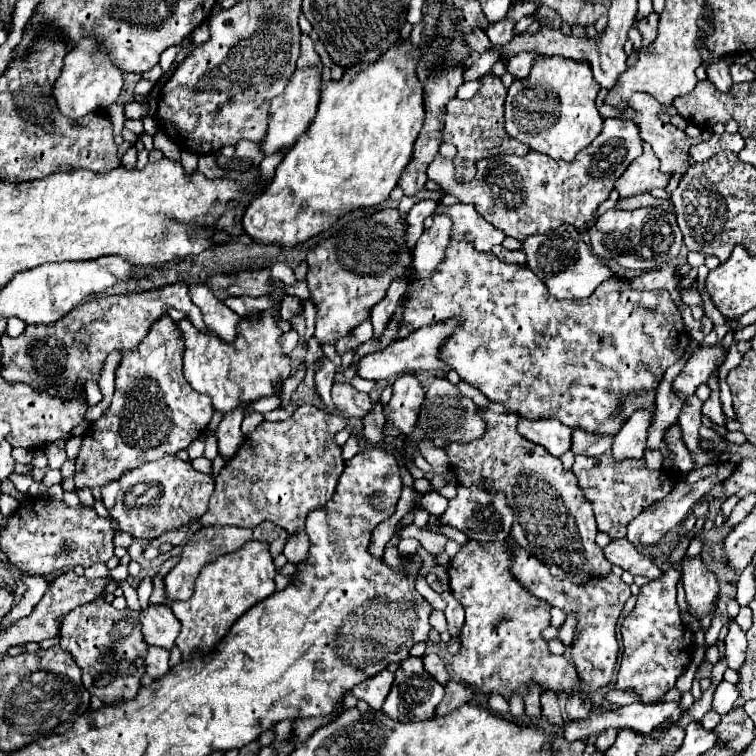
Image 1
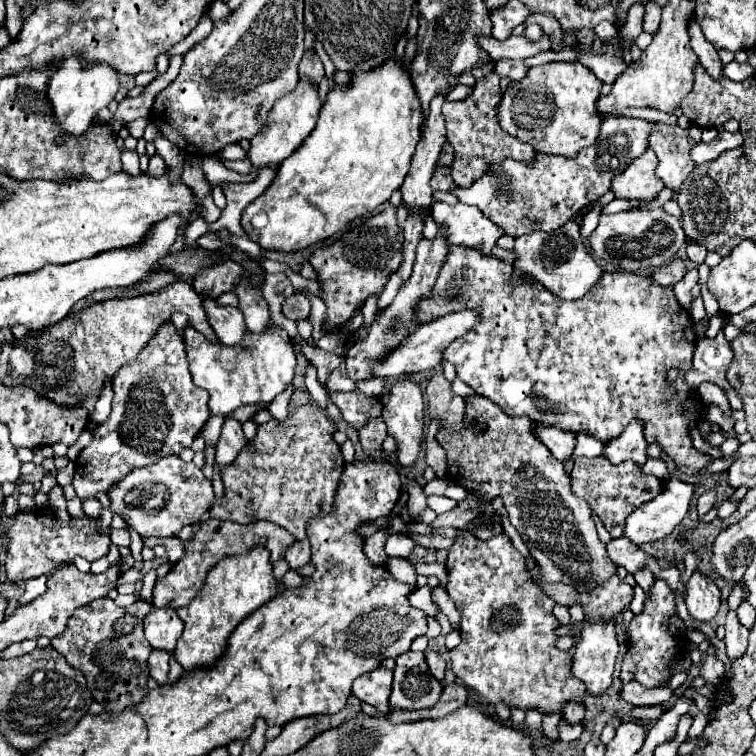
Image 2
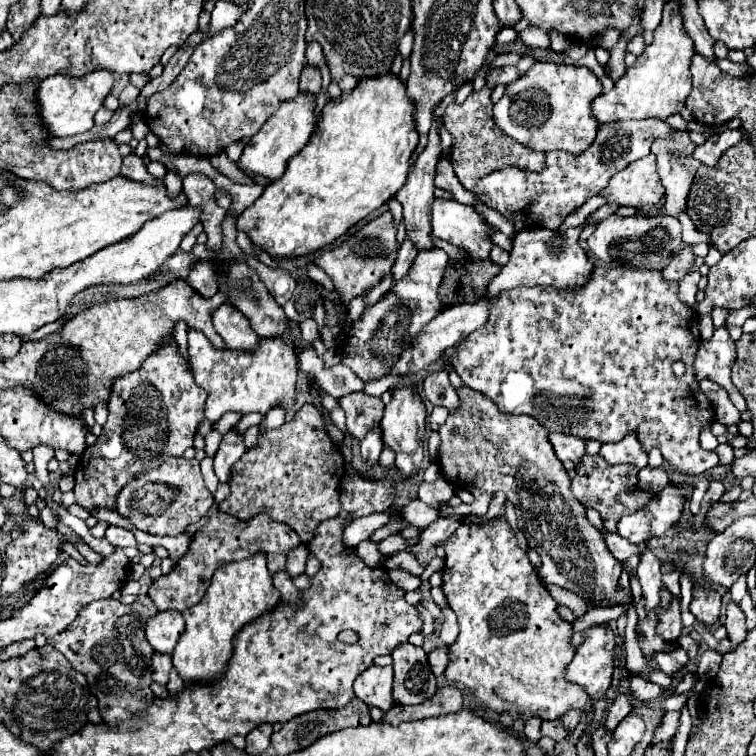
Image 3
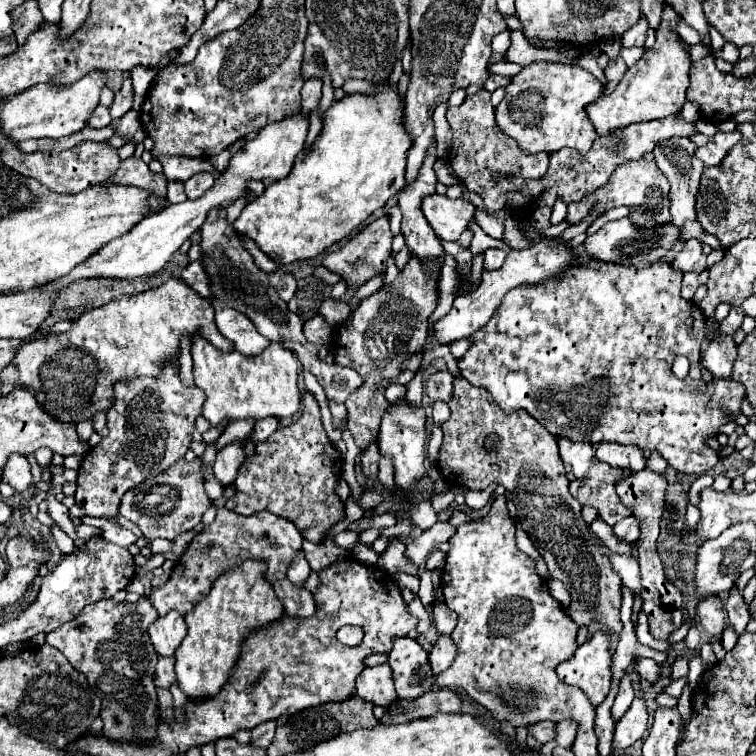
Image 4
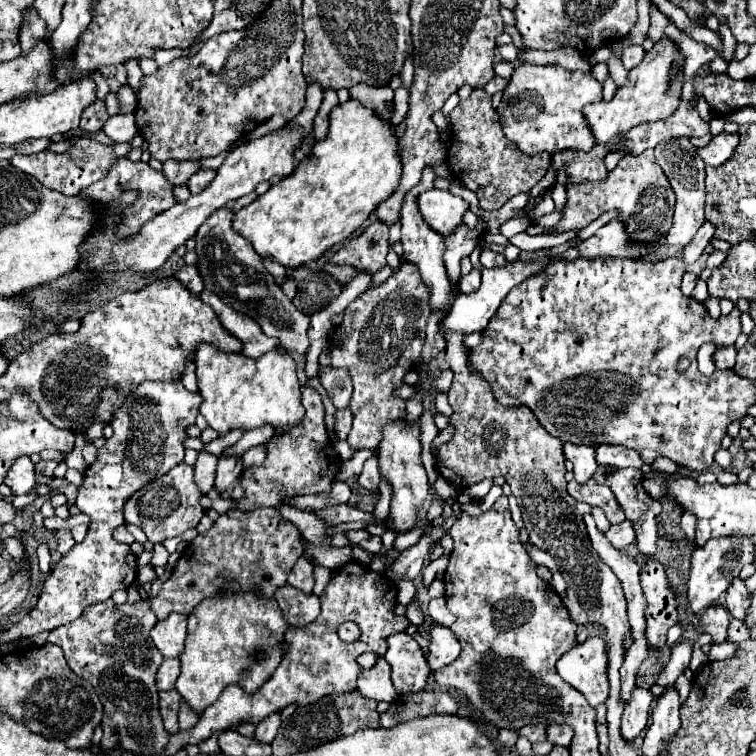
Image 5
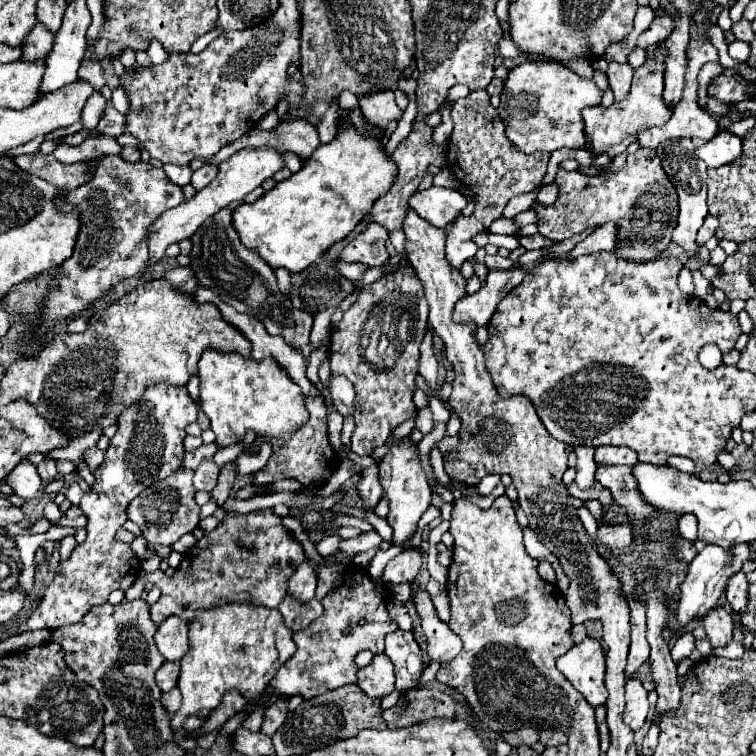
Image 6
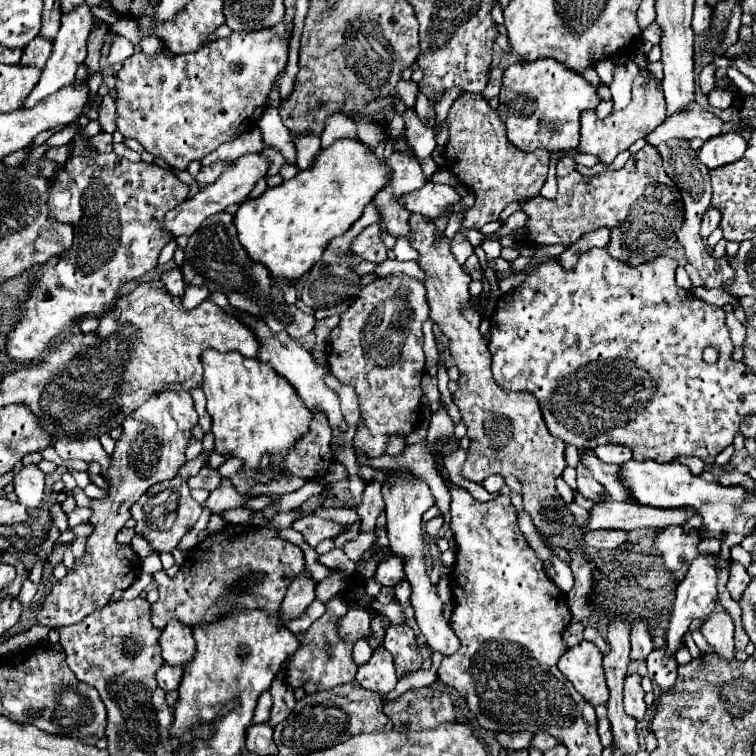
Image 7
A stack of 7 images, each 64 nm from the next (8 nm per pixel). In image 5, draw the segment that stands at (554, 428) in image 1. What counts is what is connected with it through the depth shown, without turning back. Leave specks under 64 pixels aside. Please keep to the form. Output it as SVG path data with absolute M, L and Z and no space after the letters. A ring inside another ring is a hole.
M564 444L564 456L572 458L574 464L574 480L576 482L586 482L592 476L592 470L598 468L596 460L594 460L594 446L578 446L578 444Z

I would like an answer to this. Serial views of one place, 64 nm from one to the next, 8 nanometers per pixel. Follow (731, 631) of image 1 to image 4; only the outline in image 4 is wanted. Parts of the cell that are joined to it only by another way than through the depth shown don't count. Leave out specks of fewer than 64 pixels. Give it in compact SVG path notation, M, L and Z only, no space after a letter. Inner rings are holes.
M736 586L730 590L730 596L728 596L724 608L726 608L728 622L736 628L738 634L742 634L750 620L750 612L748 612L748 604L744 602L744 594Z

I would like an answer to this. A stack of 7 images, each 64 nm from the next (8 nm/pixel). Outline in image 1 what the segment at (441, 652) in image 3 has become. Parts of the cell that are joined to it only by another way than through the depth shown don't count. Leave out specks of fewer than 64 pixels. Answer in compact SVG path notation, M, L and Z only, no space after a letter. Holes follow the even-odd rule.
M426 654L424 656L424 668L426 672L430 672L440 684L446 684L450 680L448 672L446 672L446 666L442 662L442 658L438 654Z

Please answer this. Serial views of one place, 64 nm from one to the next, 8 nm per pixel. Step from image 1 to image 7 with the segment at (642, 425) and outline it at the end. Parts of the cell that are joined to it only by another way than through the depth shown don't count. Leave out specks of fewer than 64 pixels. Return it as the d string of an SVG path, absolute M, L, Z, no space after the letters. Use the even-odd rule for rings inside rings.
M604 444L594 448L594 454L602 460L602 462L610 462L610 464L622 464L626 460L630 460L630 448L622 446L622 444Z

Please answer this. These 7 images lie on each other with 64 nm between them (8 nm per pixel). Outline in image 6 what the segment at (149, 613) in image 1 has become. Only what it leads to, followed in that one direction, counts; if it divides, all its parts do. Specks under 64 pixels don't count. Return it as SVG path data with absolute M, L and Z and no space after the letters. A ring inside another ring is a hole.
M170 616L170 618L166 618L166 622L160 624L154 640L156 640L160 654L168 662L182 660L186 656L186 652L190 650L188 624L184 620L180 620L178 616Z

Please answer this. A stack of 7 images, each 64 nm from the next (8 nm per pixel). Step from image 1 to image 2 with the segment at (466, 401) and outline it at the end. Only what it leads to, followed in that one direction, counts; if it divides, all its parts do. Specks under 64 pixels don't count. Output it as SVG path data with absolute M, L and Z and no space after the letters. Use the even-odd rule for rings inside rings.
M436 372L426 382L426 404L428 404L428 418L440 418L440 428L460 428L462 426L462 412L464 412L464 398L454 394L450 382L444 378L442 372Z

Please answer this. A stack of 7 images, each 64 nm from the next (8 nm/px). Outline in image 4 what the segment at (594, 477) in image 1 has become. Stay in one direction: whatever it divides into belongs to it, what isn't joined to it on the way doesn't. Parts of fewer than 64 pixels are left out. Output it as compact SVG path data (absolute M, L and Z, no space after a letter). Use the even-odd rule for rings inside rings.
M594 460L594 468L590 468L590 476L586 476L586 480L570 482L570 494L580 504L594 506L598 510L600 518L606 524L614 526L622 518L630 516L630 510L622 506L622 502L618 500L618 494L614 490L614 486L622 474L628 474L628 470L612 468L610 464Z

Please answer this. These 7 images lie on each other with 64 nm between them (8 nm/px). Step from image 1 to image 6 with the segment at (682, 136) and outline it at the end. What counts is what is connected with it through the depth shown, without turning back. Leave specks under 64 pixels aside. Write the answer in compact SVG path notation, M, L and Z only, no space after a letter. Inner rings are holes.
M678 138L678 140L666 140L662 142L658 148L658 156L662 160L662 166L664 166L664 172L668 174L670 182L676 186L676 192L680 196L680 214L678 214L678 226L674 228L672 232L672 240L676 244L680 244L686 254L694 260L698 260L698 252L700 252L700 246L696 242L696 232L698 228L702 226L706 214L708 214L708 206L706 206L706 198L708 198L708 188L706 188L706 180L708 180L708 174L706 174L706 164L694 156L694 146L688 138Z

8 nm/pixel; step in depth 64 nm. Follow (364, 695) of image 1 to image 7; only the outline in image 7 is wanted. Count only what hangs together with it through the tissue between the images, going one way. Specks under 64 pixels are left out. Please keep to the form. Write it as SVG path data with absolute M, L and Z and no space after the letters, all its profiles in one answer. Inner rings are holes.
M378 646L372 652L372 658L358 668L356 680L364 688L370 688L378 694L392 692L398 682L398 676L396 676L396 666L390 652L384 646Z

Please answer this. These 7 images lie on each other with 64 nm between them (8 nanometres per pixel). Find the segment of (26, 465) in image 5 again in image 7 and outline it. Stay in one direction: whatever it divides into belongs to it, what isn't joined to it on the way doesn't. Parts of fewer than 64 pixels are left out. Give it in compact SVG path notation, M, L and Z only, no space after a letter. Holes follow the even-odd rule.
M34 464L24 466L14 478L14 492L28 510L38 510L44 500L44 472Z

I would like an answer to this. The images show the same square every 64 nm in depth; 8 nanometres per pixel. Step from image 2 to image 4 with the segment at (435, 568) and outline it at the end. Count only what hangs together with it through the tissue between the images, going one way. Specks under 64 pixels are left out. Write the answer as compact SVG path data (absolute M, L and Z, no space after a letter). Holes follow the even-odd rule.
M392 538L390 546L378 556L378 568L386 570L388 574L396 574L398 570L414 576L418 574L418 570L404 558L404 542L400 538Z

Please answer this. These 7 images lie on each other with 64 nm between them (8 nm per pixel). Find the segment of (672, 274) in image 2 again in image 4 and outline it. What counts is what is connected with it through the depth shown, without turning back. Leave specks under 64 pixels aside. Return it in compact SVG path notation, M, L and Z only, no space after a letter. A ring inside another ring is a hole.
M692 238L692 240L684 242L680 254L676 254L676 258L672 260L674 268L680 268L680 270L684 270L684 272L692 270L694 264L696 264L696 262L700 260L700 256L702 256L702 246L704 246L704 244L702 244L698 238Z

